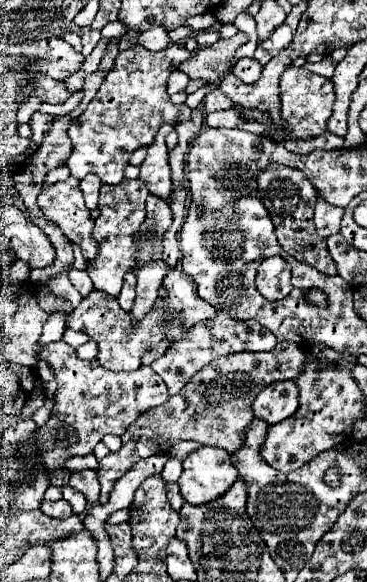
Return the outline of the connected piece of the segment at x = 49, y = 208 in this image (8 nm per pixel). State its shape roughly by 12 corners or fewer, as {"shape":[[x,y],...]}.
{"shape":[[79,181],[43,189],[37,205],[81,247],[97,257],[93,219]]}

